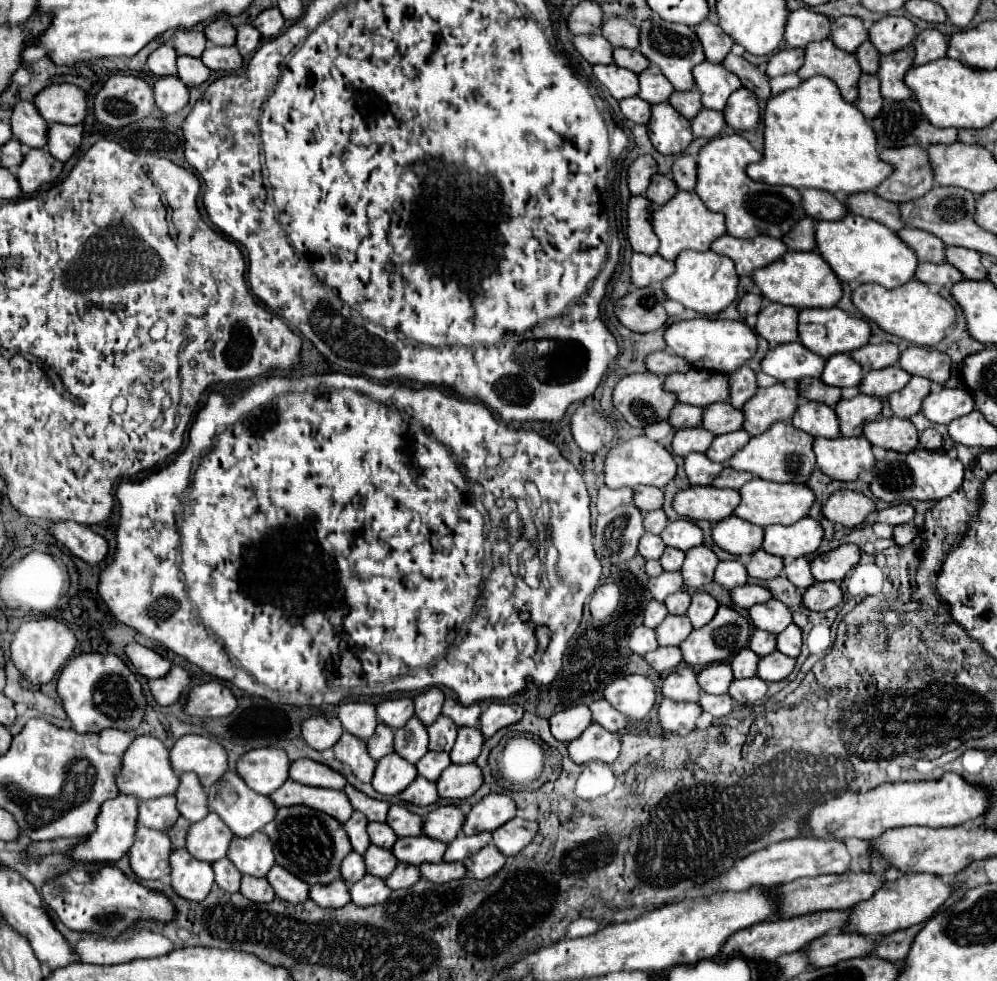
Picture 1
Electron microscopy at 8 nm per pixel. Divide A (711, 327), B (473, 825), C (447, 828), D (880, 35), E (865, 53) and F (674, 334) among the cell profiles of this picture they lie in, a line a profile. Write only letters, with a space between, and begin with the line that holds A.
A F
B
C
D
E

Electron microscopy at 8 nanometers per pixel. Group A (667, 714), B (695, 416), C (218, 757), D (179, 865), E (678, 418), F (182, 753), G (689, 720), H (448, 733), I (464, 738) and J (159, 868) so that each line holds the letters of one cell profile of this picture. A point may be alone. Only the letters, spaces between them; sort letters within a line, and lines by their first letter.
A G
B E
C F
D
H
I
J

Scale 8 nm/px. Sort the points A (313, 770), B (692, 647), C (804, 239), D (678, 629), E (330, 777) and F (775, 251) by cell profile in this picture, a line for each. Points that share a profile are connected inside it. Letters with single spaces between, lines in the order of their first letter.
A E
B
C
D
F

